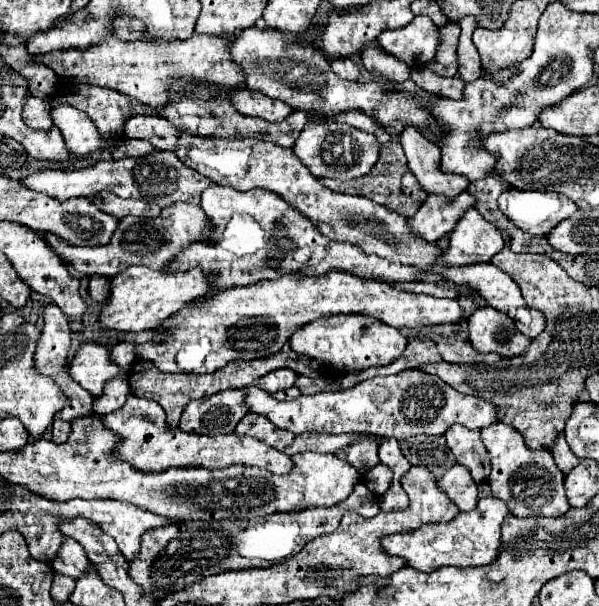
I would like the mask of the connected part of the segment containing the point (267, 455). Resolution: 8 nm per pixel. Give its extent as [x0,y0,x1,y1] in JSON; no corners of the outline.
[101,395,291,475]

